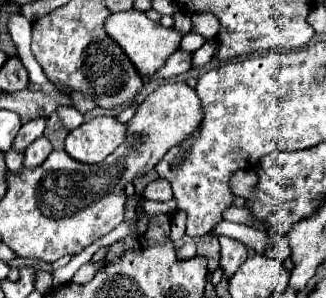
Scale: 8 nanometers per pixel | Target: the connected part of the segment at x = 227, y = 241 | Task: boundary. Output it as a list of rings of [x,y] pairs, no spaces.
[[[220,237],[220,269],[224,271],[226,279],[230,277],[230,273],[236,273],[240,269],[240,265],[248,259],[246,253],[246,245],[242,241],[230,239],[230,237]]]

